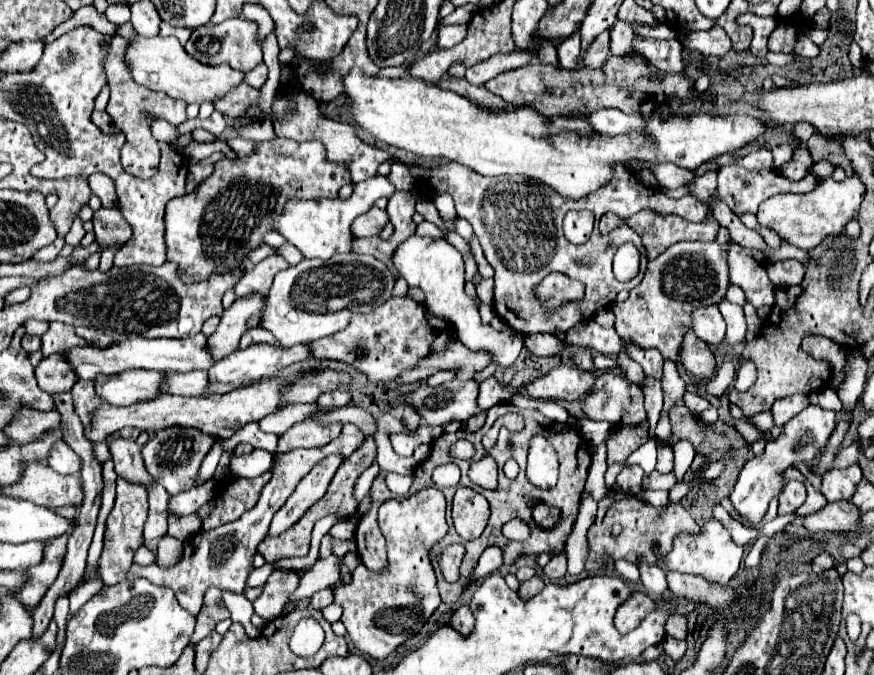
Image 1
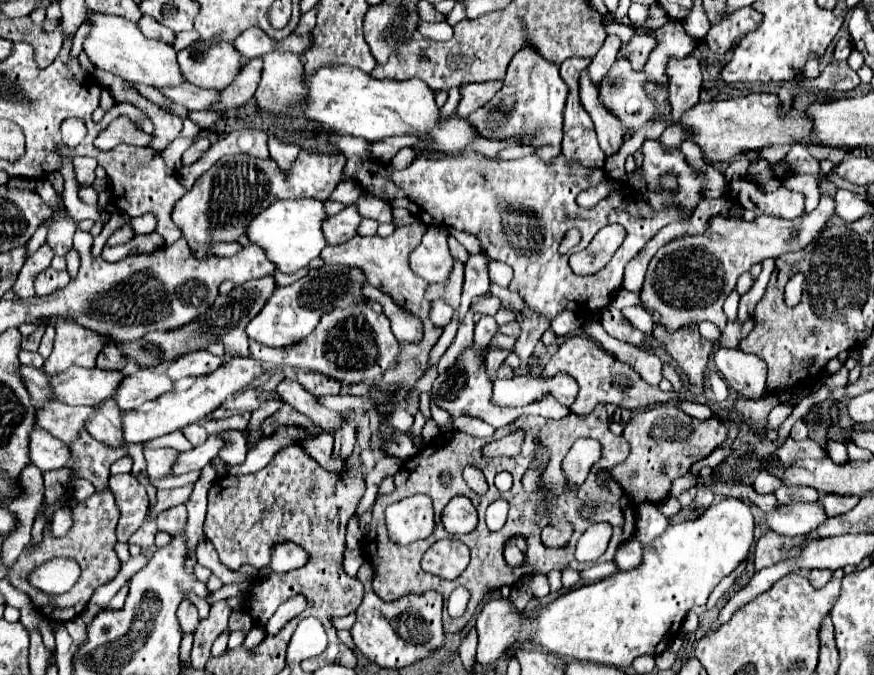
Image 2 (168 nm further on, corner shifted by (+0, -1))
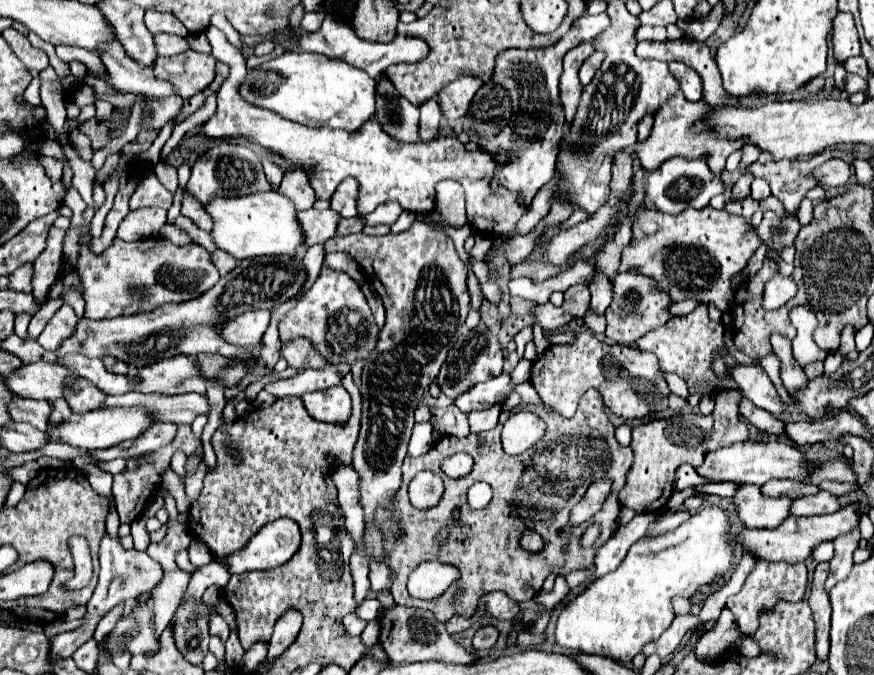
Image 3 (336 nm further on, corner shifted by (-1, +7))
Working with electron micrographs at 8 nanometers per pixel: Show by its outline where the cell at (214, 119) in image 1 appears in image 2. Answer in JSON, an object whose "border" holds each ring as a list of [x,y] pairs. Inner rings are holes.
{"border":[[[202,136],[202,138],[198,138],[184,154],[182,154],[182,166],[190,166],[190,164],[194,164],[206,150],[210,148],[210,140],[208,140],[208,136]]]}

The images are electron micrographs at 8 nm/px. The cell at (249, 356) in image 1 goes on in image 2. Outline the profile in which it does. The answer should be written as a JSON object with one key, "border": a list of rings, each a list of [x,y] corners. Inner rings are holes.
{"border":[[[234,358],[228,360],[224,366],[220,366],[210,376],[196,376],[196,378],[182,378],[174,382],[170,392],[164,392],[156,400],[150,400],[142,404],[136,410],[130,410],[122,418],[122,440],[124,446],[132,444],[146,444],[148,440],[154,440],[158,436],[182,430],[188,424],[194,424],[198,418],[204,418],[208,412],[218,408],[226,398],[234,396],[238,390],[246,388],[250,380],[258,378],[262,374],[262,366],[254,358]]]}

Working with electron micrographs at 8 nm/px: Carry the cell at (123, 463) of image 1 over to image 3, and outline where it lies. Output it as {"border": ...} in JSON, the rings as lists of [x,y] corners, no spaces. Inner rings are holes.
{"border":[[[79,378],[65,396],[73,414],[83,414],[83,412],[91,412],[95,408],[103,408],[105,398],[107,398],[105,392],[101,392],[99,388],[95,388],[95,384],[91,384],[89,380],[83,380],[83,378]]]}

